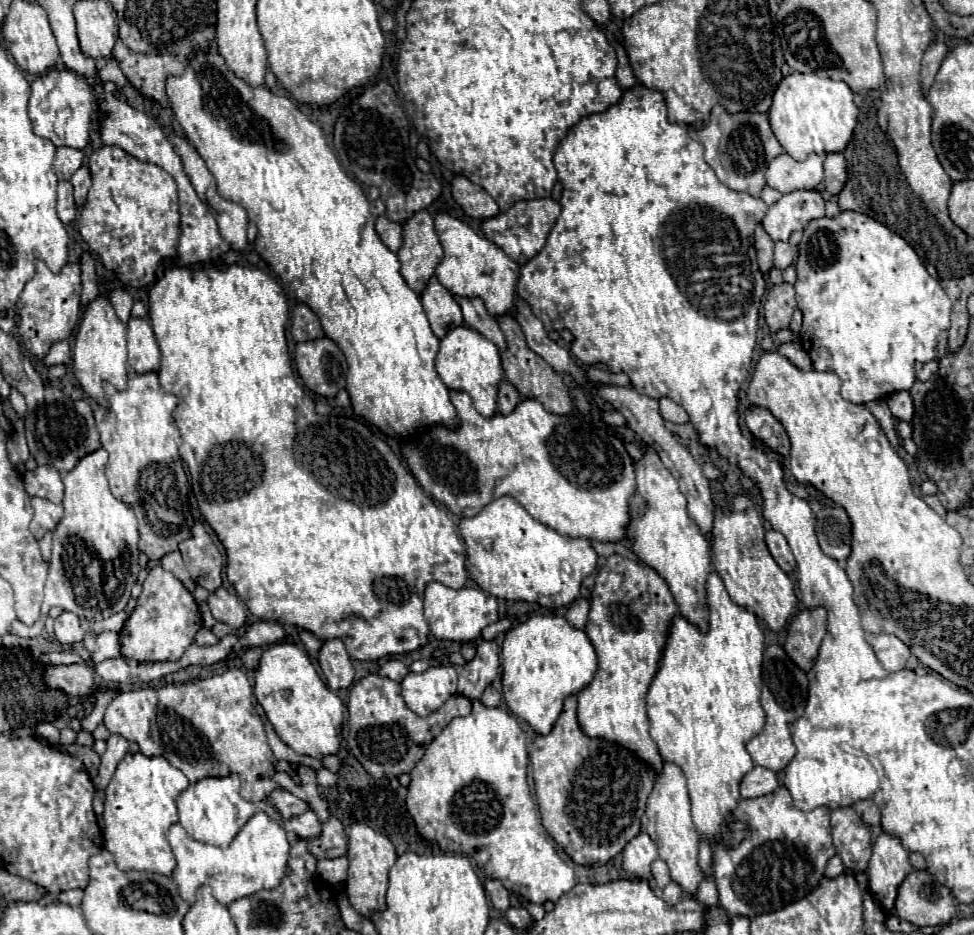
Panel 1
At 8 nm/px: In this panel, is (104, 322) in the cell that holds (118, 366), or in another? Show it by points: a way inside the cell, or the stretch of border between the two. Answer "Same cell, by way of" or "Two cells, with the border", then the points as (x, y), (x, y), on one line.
Same cell, by way of (116, 366)

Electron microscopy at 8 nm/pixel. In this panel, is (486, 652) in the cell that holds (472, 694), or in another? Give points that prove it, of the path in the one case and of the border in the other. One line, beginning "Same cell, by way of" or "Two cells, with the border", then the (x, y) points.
Same cell, by way of (482, 682)

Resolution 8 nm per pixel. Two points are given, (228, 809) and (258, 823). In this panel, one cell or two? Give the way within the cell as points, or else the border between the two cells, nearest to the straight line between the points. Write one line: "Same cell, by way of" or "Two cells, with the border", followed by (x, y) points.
Two cells, with the border (211, 845), (226, 848), (239, 833), (239, 830), (249, 821), (249, 818), (259, 810), (265, 811), (276, 821), (281, 821)

